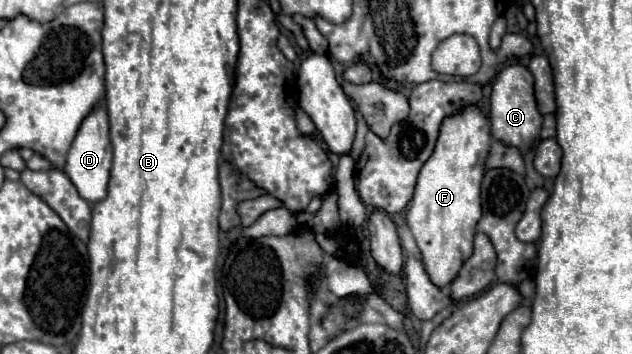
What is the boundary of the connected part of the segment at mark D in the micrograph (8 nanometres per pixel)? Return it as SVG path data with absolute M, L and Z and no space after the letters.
M96 104L92 112L82 120L78 134L72 142L72 148L68 150L66 166L64 172L76 186L78 194L94 204L96 200L102 200L106 196L106 186L108 186L108 176L110 176L110 166L112 166L112 144L108 138L108 114L104 104Z

